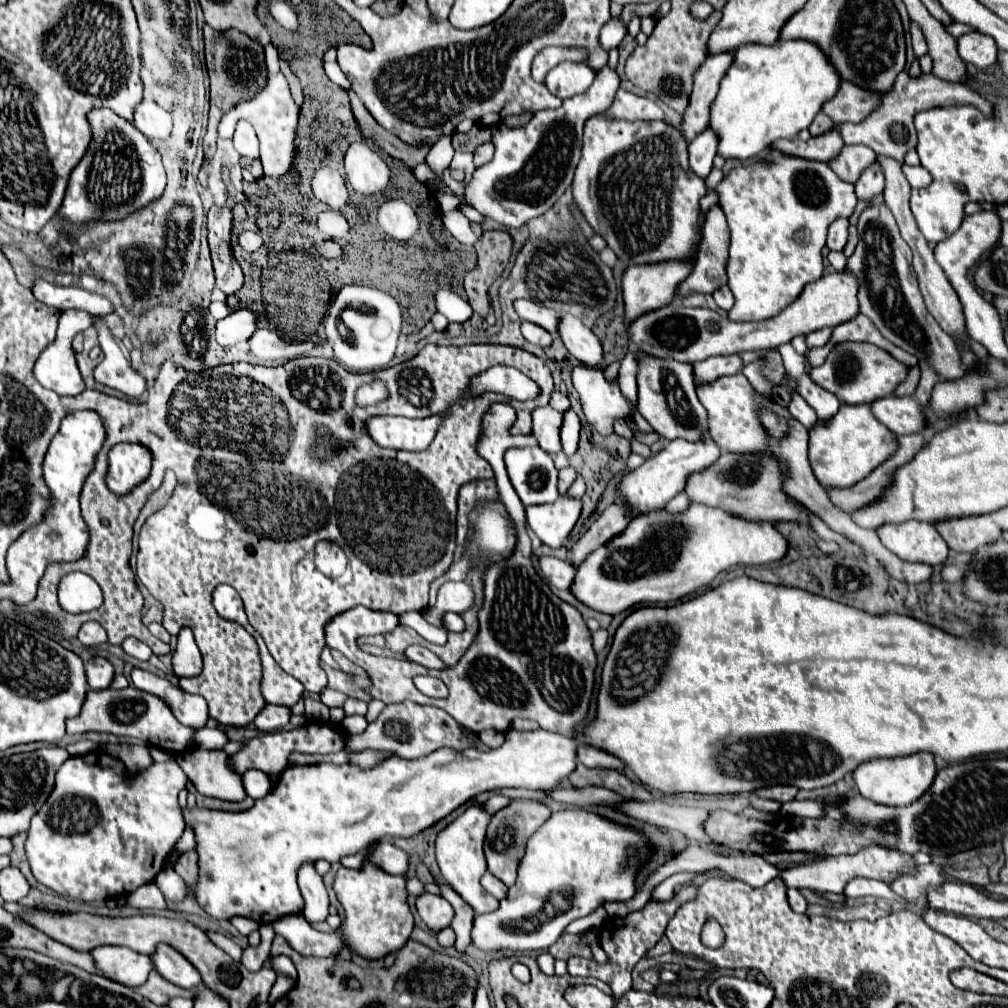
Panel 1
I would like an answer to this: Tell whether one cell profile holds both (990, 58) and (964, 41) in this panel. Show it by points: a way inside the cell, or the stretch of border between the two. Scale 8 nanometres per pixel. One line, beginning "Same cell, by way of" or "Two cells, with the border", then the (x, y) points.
Same cell, by way of (970, 53)

